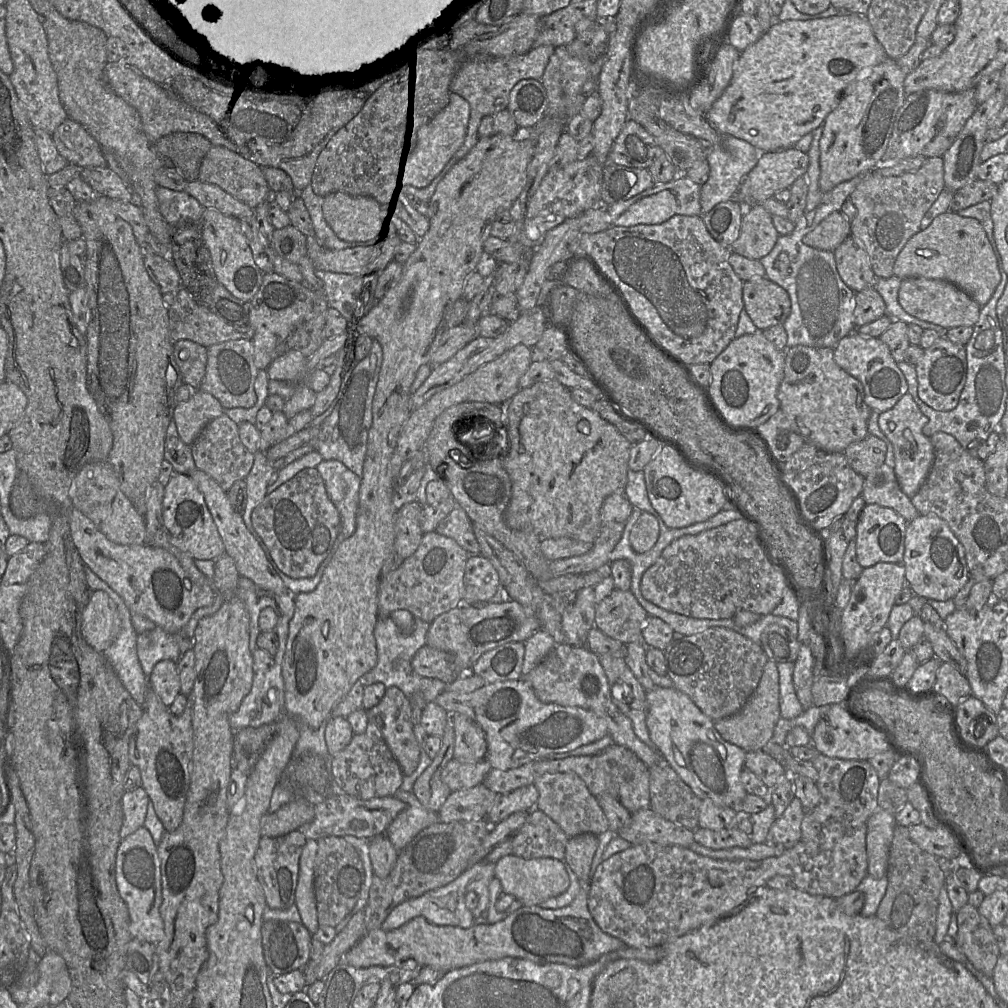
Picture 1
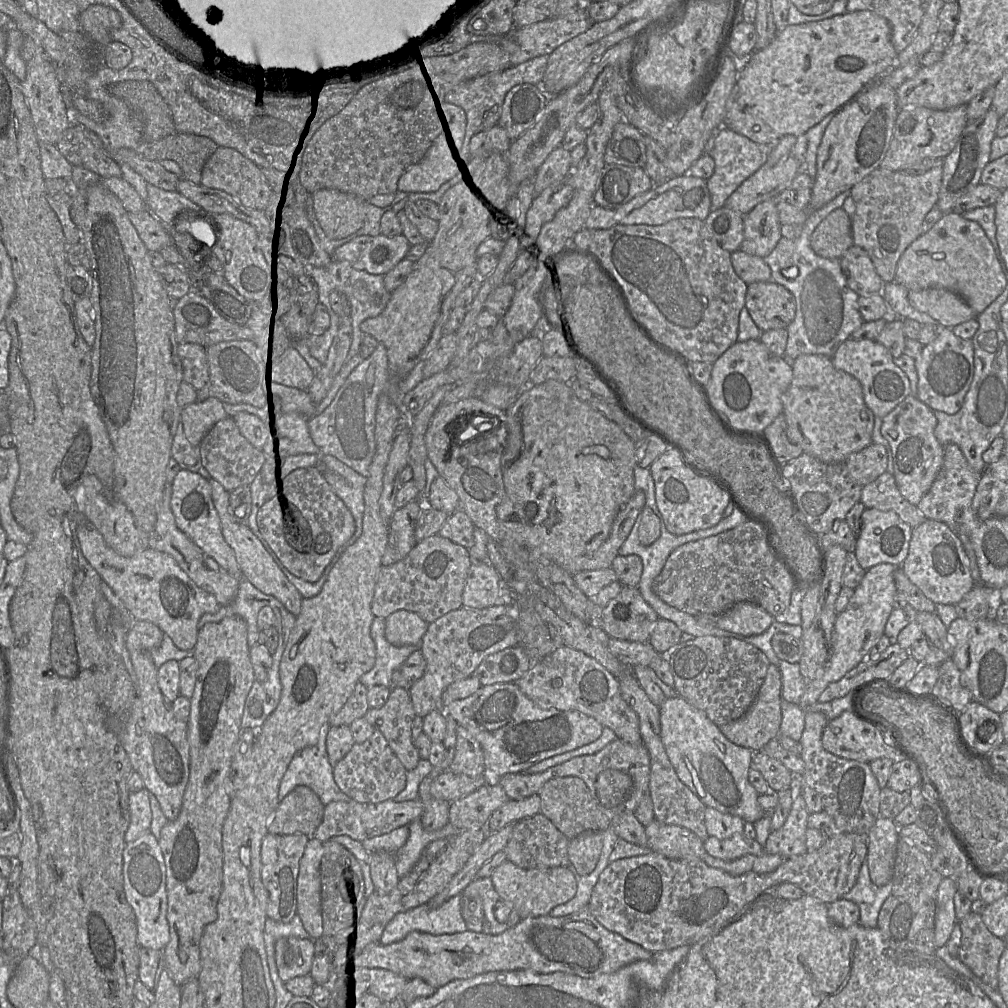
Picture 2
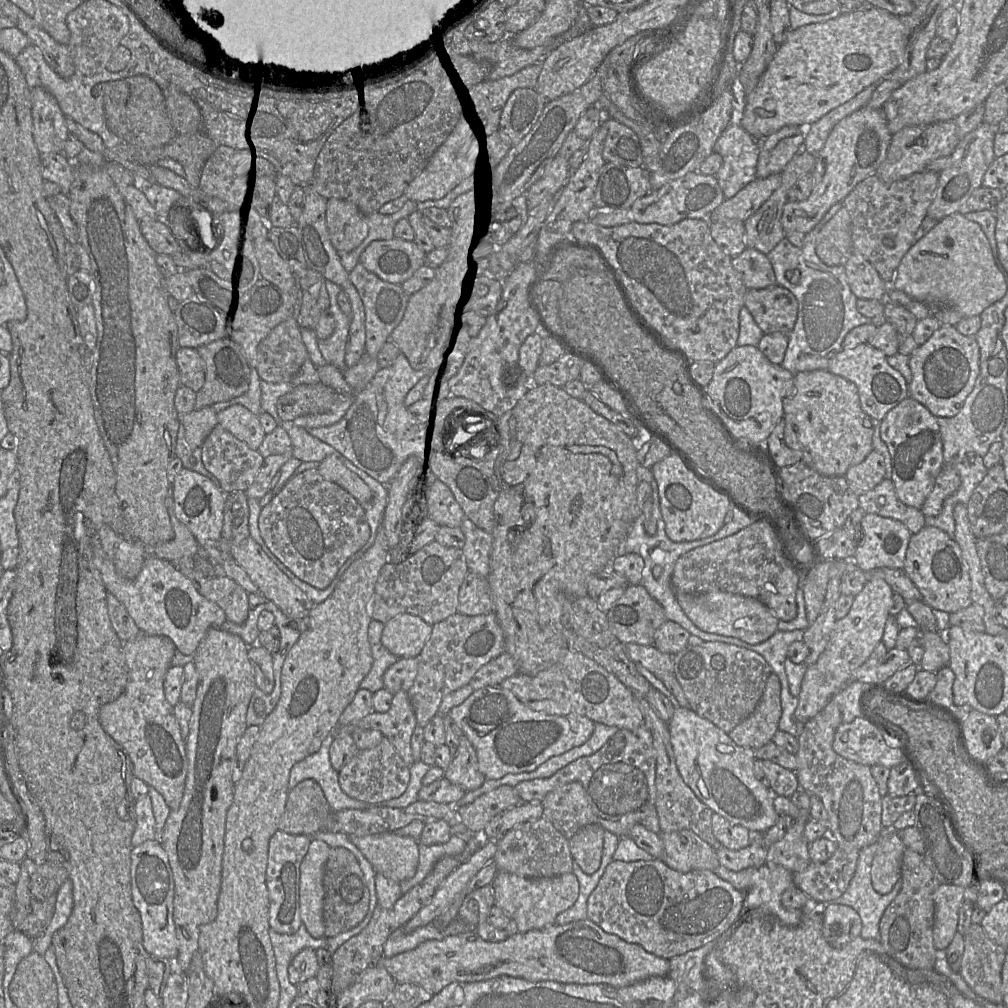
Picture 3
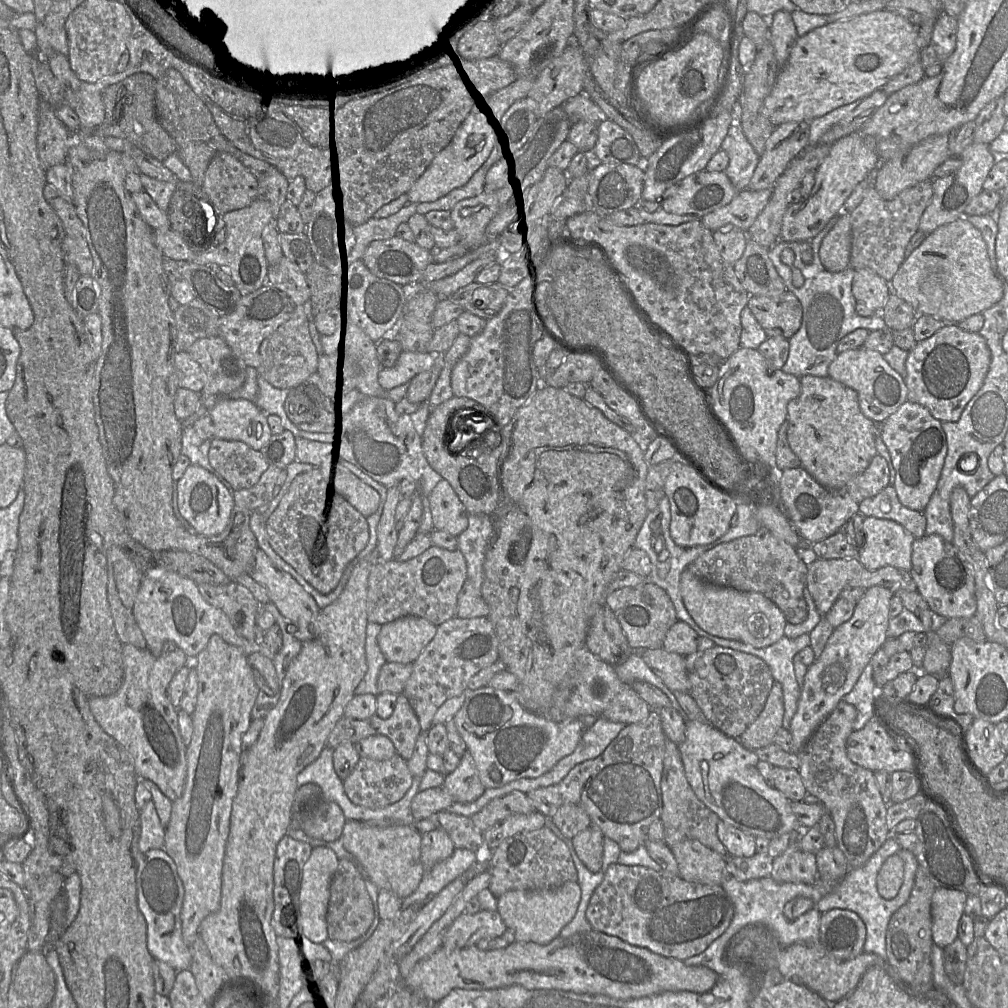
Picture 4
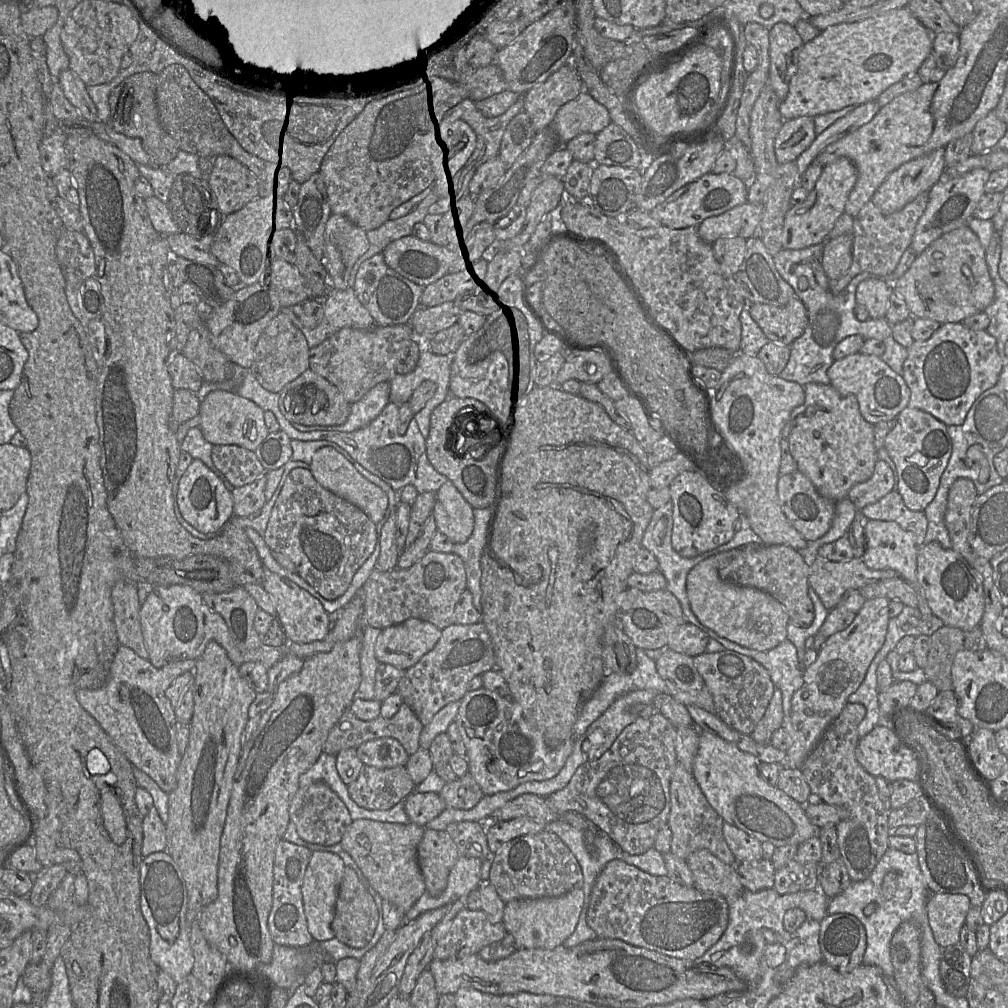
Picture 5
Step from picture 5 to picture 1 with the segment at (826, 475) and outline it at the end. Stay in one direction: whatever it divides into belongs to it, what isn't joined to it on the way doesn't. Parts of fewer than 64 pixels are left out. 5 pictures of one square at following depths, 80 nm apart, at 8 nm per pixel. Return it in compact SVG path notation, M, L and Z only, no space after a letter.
M797 345L783 352L784 377L778 390L780 409L791 422L792 429L804 439L804 443L826 452L844 453L851 443L864 439L869 434L867 426L872 410L864 402L861 383L834 361L834 349Z

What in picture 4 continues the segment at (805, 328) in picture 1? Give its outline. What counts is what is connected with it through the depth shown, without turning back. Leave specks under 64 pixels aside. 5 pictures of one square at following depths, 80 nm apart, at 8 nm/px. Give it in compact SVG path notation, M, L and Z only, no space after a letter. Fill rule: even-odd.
M837 218L831 219L828 224L810 241L787 242L778 240L774 246L769 248L768 255L776 271L784 282L786 289L793 293L802 306L802 320L799 330L789 339L789 355L783 368L785 373L792 374L798 378L806 375L817 377L829 376L828 368L836 358L837 346L841 339L847 334L859 328L865 328L869 332L886 329L887 326L881 315L876 313L871 317L862 317L856 313L857 300L852 293L852 281L855 269L848 266L840 272L829 272L820 261L819 249L822 240L834 227ZM785 249L794 252L793 266L800 270L805 279L803 286L795 287L792 283L793 267L783 263L781 254ZM802 249L812 249L813 259L810 263L804 263L801 259Z

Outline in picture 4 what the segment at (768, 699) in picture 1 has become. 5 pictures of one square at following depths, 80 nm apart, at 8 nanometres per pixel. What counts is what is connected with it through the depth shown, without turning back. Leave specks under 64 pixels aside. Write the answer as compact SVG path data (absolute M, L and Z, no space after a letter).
M774 681L762 712L738 738L740 744L750 750L772 744L776 733L782 728L783 715L782 686Z

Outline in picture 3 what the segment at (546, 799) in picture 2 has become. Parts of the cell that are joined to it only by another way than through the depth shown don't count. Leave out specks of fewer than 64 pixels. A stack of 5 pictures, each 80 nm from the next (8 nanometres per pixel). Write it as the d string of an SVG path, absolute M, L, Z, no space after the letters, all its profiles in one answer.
M580 782L562 785L542 800L543 816L567 839L582 828L598 824L586 791Z

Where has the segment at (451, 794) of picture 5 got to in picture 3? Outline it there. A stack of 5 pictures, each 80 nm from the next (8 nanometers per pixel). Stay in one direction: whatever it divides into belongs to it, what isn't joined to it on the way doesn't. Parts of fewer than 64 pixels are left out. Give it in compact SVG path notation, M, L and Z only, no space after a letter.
M465 735L459 738L459 745L444 777L466 792L476 790L485 781L480 772L476 751Z

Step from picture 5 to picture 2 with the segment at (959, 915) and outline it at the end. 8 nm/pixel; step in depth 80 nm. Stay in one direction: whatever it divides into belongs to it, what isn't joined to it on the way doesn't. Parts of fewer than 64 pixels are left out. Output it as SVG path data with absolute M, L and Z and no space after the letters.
M943 878L938 887L935 914L935 947L947 944L957 918L955 914L954 895L958 891L955 878Z

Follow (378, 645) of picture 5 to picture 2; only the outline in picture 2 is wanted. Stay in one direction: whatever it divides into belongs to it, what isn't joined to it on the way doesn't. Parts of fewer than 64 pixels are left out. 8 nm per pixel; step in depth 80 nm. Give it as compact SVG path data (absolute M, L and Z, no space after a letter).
M398 610L386 618L385 637L397 647L419 646L428 624L415 612Z

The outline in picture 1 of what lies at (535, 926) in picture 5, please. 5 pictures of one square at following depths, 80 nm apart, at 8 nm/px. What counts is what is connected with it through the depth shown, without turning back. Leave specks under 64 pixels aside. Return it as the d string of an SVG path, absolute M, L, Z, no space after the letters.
M510 854L496 862L494 873L503 893L513 895L524 906L540 906L545 900L564 893L570 885L565 862L553 858L523 859Z

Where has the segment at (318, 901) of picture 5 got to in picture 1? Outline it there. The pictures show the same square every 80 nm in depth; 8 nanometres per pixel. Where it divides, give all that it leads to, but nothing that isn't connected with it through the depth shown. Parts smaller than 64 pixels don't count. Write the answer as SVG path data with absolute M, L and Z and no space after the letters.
M317 840L306 841L300 857L299 876L295 890L295 905L299 911L301 923L311 935L315 934L319 927L314 891L314 862L317 849Z

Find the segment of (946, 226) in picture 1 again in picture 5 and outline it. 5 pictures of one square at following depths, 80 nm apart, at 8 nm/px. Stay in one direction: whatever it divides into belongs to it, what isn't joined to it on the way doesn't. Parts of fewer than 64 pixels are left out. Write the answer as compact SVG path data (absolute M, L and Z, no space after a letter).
M963 225L943 234L922 253L892 287L906 302L911 316L928 318L939 324L959 323L983 312L994 300L995 287L978 236Z

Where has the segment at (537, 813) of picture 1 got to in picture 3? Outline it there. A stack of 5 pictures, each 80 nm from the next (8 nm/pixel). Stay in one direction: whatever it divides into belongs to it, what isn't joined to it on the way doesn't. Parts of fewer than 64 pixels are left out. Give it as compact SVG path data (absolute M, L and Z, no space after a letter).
M545 817L514 826L499 841L494 856L498 871L524 878L551 878L573 872L569 839Z

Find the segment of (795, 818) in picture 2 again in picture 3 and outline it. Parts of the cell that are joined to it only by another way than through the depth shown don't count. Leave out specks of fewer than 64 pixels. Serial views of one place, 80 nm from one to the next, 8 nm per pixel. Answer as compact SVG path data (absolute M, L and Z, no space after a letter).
M799 790L790 799L799 808L800 815L794 819L784 837L767 848L767 862L797 873L805 870L812 862L808 842L804 836L804 828L810 818L810 794Z

